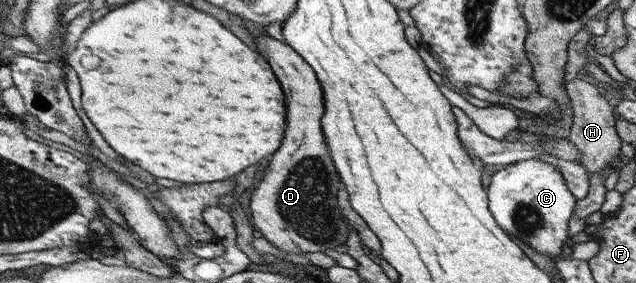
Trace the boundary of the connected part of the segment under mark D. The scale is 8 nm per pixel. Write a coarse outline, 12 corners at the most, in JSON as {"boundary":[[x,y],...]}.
{"boundary":[[253,35],[281,85],[283,139],[249,219],[283,253],[347,241],[315,72]]}

